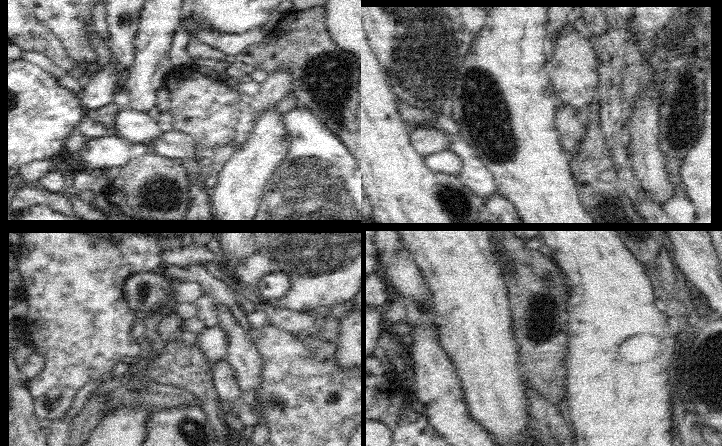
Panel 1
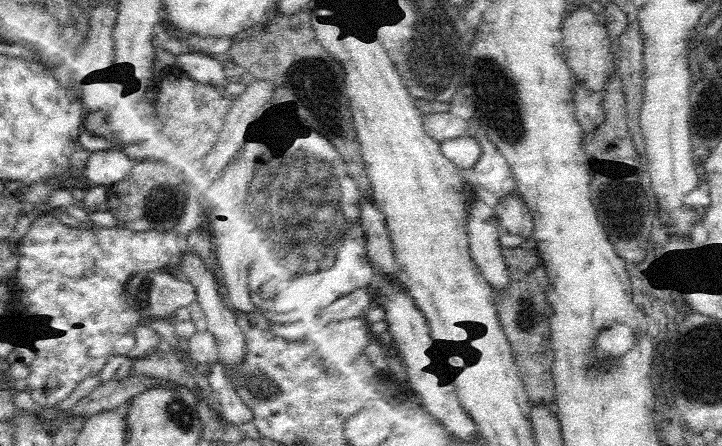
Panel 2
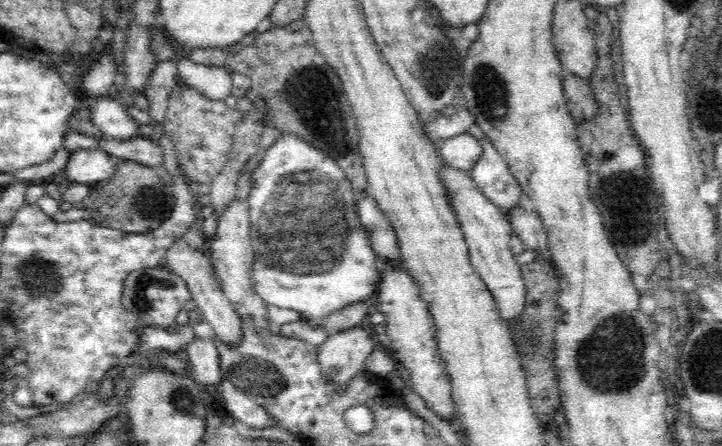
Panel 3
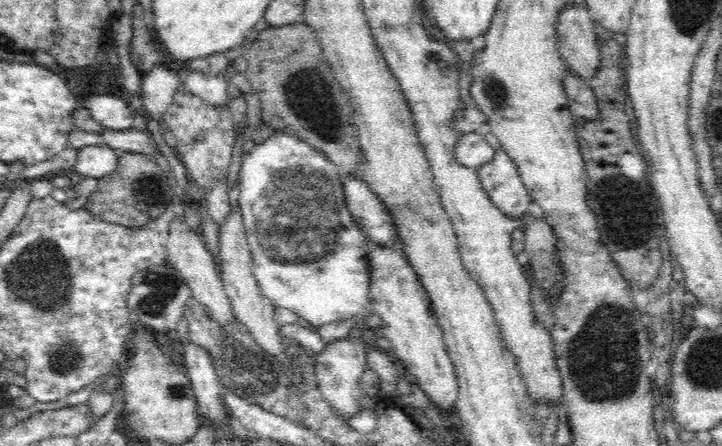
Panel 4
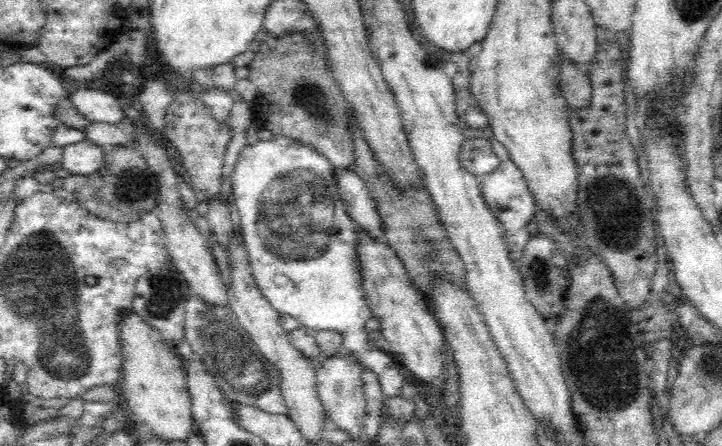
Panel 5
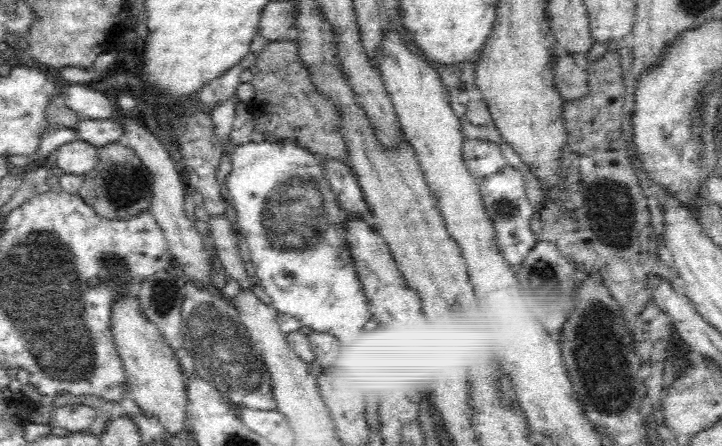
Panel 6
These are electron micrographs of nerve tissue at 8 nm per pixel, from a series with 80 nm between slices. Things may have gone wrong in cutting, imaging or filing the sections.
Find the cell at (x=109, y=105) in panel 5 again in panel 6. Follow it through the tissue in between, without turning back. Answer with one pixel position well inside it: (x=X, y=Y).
(x=87, y=103)

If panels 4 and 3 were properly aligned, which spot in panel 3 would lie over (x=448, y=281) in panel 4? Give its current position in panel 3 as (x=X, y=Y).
(x=450, y=284)

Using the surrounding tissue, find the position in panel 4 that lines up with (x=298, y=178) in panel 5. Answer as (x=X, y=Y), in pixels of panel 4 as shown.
(x=297, y=179)

